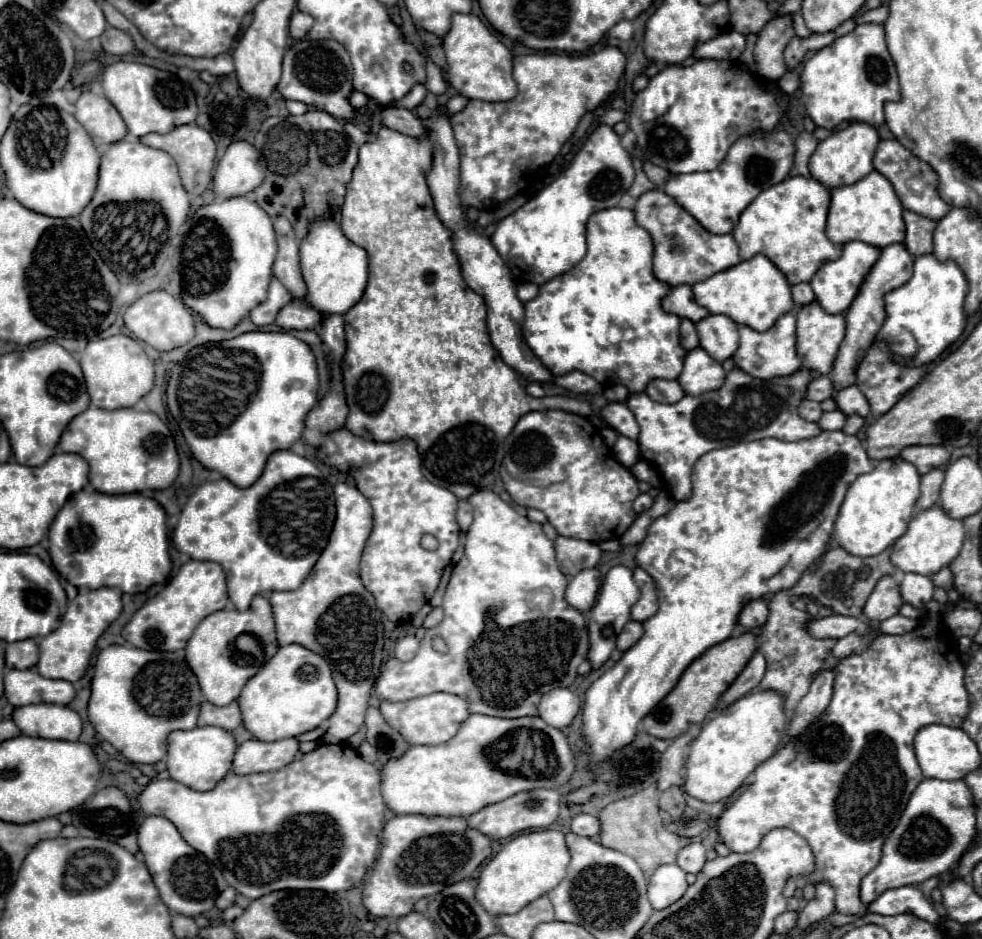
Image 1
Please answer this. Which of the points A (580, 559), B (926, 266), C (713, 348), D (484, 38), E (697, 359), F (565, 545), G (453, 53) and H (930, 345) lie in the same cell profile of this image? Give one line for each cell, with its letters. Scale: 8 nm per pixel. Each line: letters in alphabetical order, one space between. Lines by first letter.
A F
B H
C
D G
E

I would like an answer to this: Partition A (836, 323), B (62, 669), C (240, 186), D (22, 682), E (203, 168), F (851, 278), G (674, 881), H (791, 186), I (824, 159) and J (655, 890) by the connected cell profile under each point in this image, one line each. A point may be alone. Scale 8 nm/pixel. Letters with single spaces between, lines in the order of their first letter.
A
B
C
D
E
F
G J
H
I

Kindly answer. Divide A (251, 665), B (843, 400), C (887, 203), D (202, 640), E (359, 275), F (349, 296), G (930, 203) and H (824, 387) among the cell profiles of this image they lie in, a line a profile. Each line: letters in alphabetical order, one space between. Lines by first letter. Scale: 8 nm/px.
A D
B
C
E F
G
H

